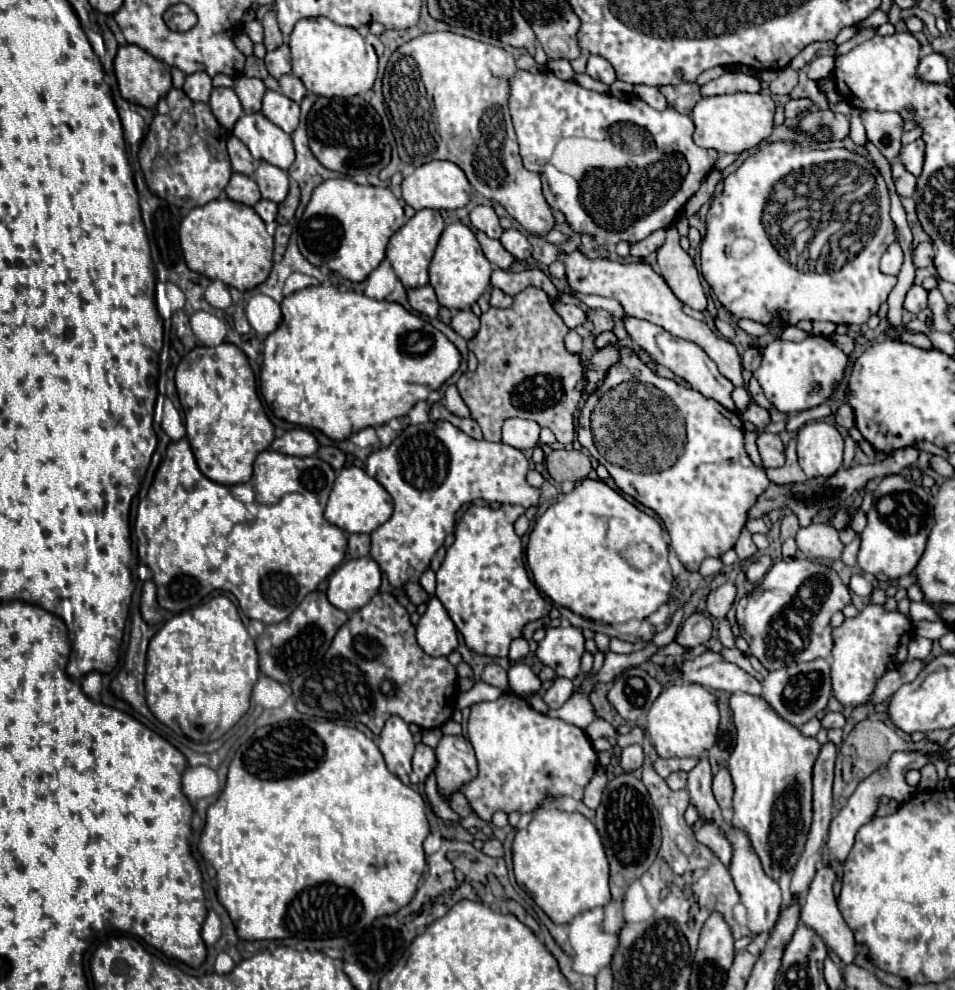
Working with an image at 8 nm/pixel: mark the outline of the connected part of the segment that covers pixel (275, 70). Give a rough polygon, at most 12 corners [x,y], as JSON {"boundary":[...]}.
{"boundary":[[289,46],[267,52],[267,72],[279,80],[291,74]]}

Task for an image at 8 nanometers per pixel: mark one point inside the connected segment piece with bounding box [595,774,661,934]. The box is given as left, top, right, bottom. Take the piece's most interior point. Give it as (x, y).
(628, 823)

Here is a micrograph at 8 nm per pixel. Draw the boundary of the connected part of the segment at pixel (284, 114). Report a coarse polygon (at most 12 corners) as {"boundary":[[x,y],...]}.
{"boundary":[[267,90],[261,112],[287,134],[299,126],[299,106]]}

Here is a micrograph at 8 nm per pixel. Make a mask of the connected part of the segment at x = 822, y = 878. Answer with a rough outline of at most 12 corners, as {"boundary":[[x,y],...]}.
{"boundary":[[819,866],[801,902],[801,920],[845,964],[853,932],[833,894],[833,868]]}

